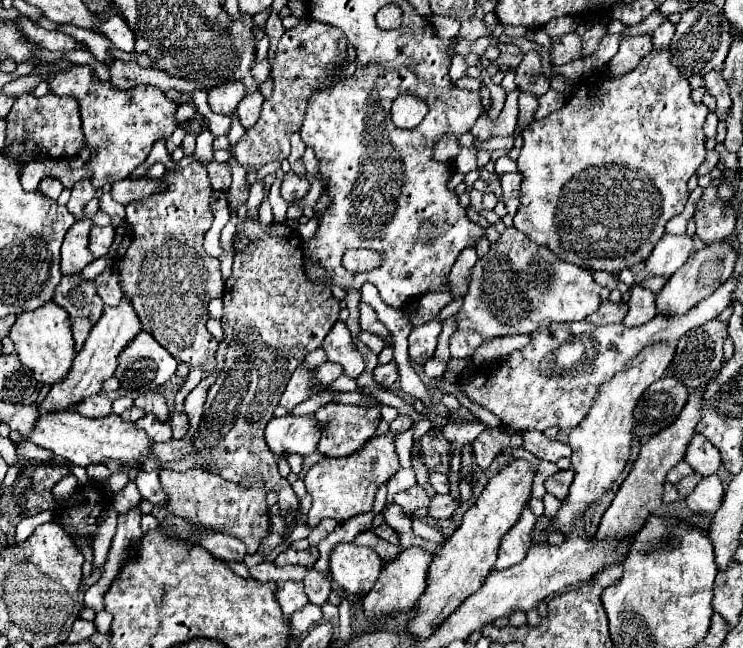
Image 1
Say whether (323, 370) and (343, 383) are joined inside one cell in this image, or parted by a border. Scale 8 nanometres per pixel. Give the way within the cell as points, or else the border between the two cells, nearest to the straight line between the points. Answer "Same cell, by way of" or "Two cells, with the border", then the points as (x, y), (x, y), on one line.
Two cells, with the border (326, 388), (330, 384), (334, 383), (334, 381), (336, 381), (341, 375), (344, 374)

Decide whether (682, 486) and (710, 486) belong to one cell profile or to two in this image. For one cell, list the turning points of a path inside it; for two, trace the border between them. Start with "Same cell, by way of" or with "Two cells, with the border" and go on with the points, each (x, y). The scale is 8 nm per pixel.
Two cells, with the border (685, 500), (685, 498), (693, 491), (693, 488), (696, 488), (696, 485), (700, 483), (701, 478), (703, 478), (703, 476)

